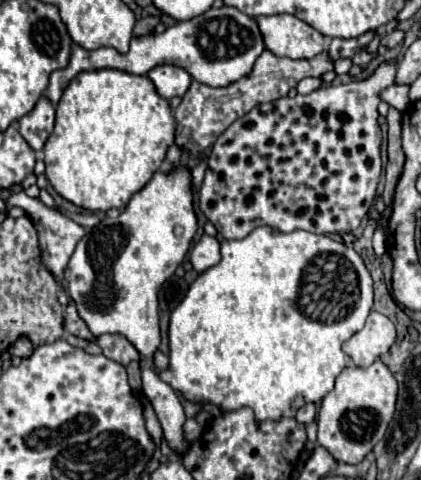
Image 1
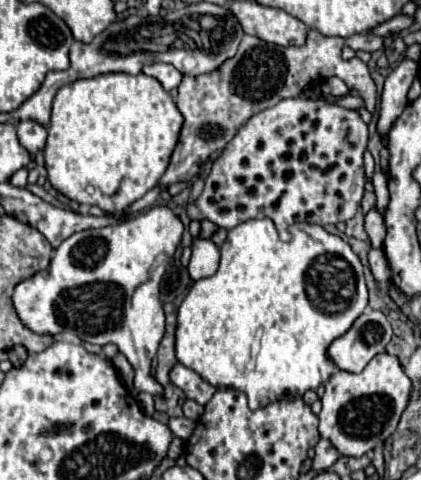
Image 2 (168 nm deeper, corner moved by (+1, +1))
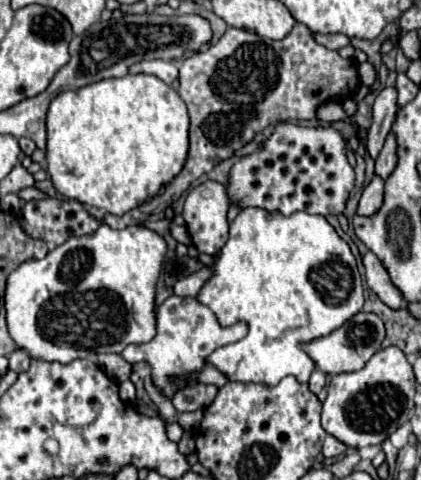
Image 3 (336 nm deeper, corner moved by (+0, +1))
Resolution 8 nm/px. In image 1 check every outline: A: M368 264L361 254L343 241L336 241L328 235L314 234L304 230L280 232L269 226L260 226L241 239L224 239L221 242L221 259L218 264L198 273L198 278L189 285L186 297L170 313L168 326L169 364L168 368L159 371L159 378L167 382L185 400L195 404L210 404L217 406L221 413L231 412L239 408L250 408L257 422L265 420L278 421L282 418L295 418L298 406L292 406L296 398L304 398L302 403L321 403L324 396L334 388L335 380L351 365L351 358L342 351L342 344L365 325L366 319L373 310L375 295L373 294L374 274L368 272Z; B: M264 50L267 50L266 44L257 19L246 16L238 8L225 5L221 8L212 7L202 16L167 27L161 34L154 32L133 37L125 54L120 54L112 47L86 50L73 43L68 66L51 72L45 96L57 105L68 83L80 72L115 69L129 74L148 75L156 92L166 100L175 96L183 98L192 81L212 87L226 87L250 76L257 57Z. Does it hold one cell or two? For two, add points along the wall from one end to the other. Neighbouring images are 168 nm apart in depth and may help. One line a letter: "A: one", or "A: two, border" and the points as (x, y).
A: one
B: two, border (146, 74), (156, 65), (170, 63), (179, 65), (193, 80)

